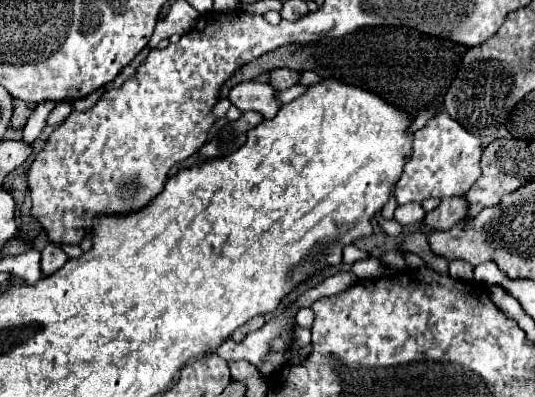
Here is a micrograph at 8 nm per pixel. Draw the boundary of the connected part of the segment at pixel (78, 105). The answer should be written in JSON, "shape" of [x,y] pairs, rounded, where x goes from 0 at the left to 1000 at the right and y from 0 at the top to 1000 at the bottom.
{"shape":[[[181,227],[181,232],[174,232],[170,242],[159,242],[159,247],[144,252],[144,257],[136,257],[136,267],[140,267],[140,277],[166,277],[193,237],[196,237],[196,227]]]}

